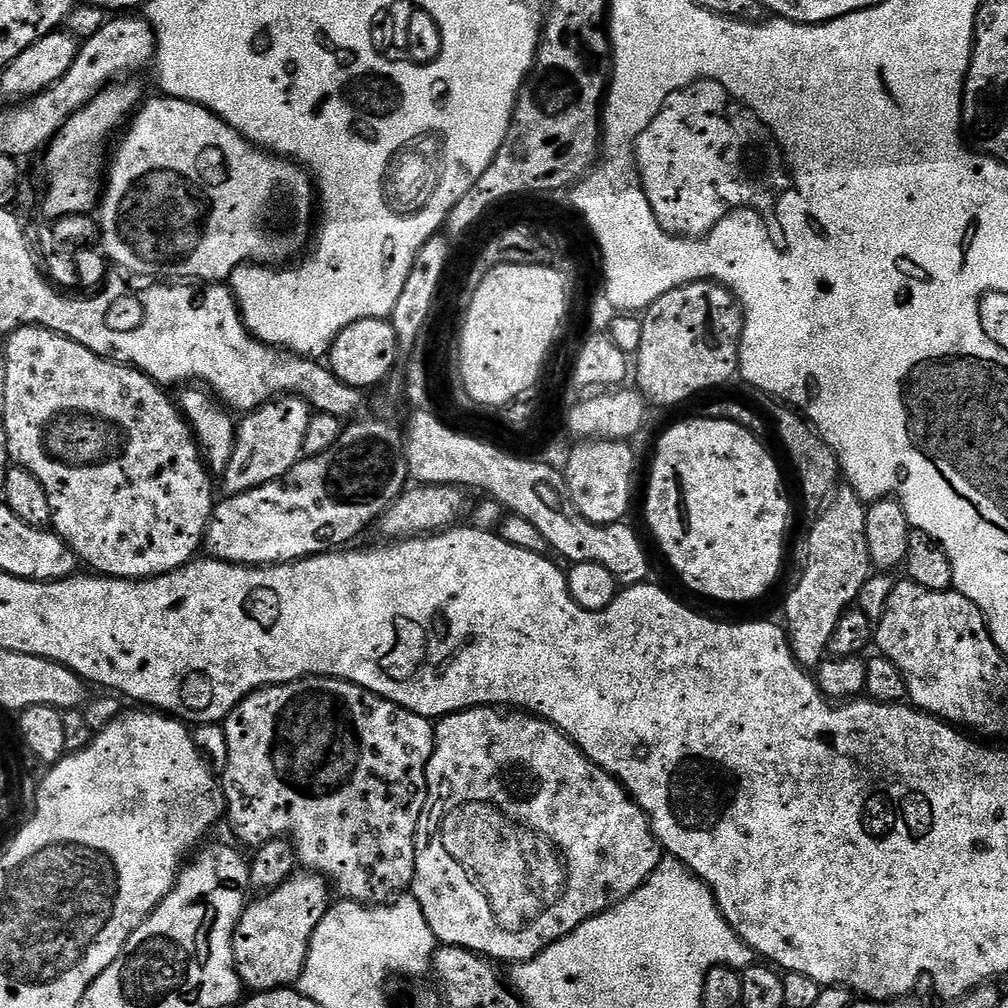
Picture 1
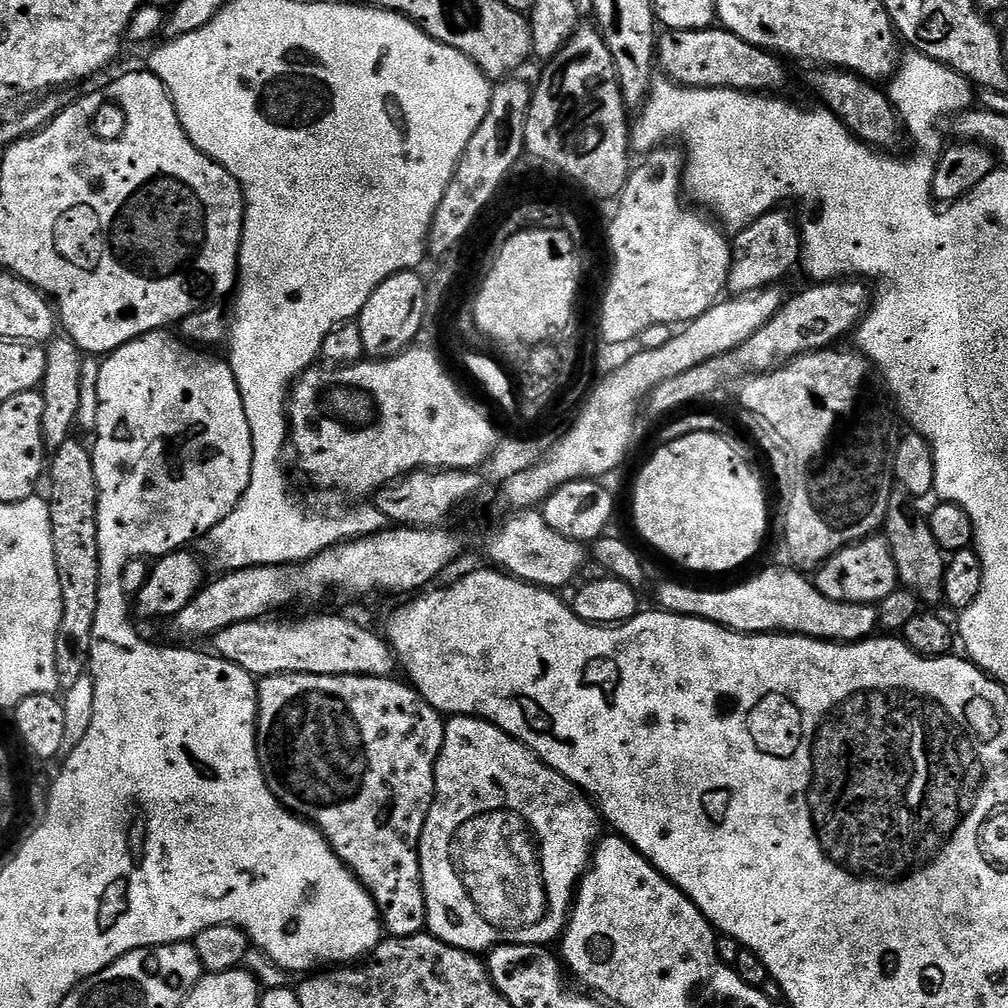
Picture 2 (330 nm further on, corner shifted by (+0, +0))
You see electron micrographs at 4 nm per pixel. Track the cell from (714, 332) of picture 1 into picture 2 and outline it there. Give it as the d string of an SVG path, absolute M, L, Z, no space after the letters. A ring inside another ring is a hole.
M784 210L767 212L747 228L739 229L734 236L732 269L728 275L727 291L732 294L751 294L761 288L775 285L792 267L802 260L800 229L788 221ZM736 236L736 240L735 240Z

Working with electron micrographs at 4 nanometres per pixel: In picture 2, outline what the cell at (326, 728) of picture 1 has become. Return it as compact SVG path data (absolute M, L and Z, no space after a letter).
M282 674L265 676L256 685L256 749L266 778L266 786L279 798L284 807L297 816L315 824L336 851L336 857L356 873L360 885L371 894L380 913L382 928L389 937L419 936L428 923L424 901L424 887L420 877L420 839L428 811L436 795L436 759L440 757L444 741L445 717L432 709L415 688L407 682L399 684L396 678L386 676L323 676L322 674Z

